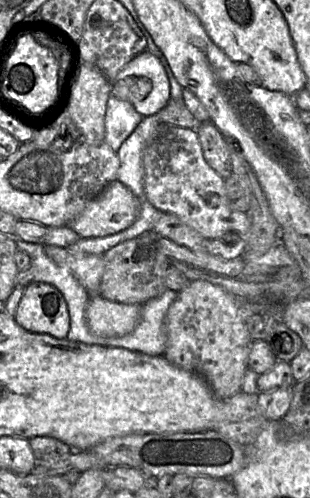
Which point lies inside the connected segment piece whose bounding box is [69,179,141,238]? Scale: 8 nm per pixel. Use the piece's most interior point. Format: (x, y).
(116, 208)

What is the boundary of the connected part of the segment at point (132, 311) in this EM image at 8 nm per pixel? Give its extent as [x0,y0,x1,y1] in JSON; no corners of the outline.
[85,296,141,337]

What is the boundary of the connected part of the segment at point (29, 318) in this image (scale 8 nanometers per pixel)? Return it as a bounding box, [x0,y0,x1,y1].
[13,282,70,339]

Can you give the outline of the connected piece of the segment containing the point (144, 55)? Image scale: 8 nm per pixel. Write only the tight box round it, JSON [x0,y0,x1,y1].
[111,51,171,117]

